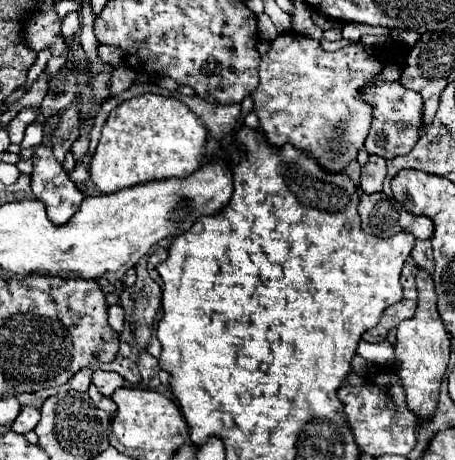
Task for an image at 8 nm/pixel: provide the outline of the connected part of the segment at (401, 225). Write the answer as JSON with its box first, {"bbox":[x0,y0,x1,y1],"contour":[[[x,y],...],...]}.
{"bbox":[357,193,433,239],"contour":[[[363,193],[357,211],[361,217],[361,227],[369,235],[387,239],[397,235],[399,231],[405,231],[415,239],[433,237],[433,221],[429,221],[429,217],[415,217],[407,213],[393,197],[387,197],[385,193]]]}

